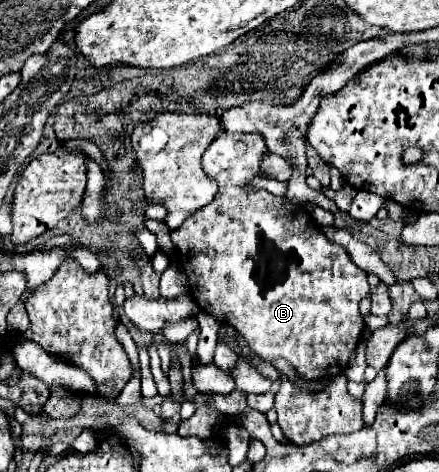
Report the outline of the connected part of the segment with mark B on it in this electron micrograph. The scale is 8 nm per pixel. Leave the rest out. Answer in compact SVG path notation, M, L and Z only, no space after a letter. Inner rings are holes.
M219 132L215 136L215 140L209 144L209 148L205 150L203 154L203 170L205 174L217 182L219 190L213 198L211 204L207 204L201 212L197 212L197 216L191 216L189 220L185 220L185 224L179 228L179 230L173 230L171 232L171 242L175 244L177 252L179 252L179 262L181 262L181 268L185 270L187 278L189 278L189 290L191 294L195 296L199 308L207 314L211 314L215 320L223 322L223 324L229 324L233 326L235 330L239 330L243 334L243 338L247 340L247 344L251 346L251 350L263 358L265 362L273 362L277 358L285 358L291 366L297 368L299 374L303 374L305 378L309 380L319 380L319 378L331 378L331 376L337 376L337 374L343 374L345 368L347 368L347 362L353 354L353 350L357 348L359 340L361 340L361 334L363 334L363 328L365 328L365 322L359 314L359 302L361 298L365 298L369 294L369 282L367 282L367 272L363 272L361 268L357 268L349 254L345 252L343 246L339 244L333 244L331 240L327 240L327 236L319 230L317 222L313 220L313 216L299 204L293 204L289 202L287 198L279 198L279 196L273 196L271 192L259 188L259 190L247 190L247 186L263 176L261 172L261 164L263 164L263 158L267 154L267 144L265 144L265 138L261 138L259 134L229 134L229 132Z

